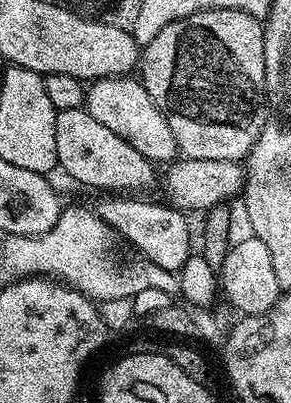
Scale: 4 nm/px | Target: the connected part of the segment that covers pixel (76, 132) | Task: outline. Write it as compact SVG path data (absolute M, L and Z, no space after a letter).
M85 108L59 110L56 116L56 156L58 166L74 182L102 192L142 192L154 182L155 163L150 162L128 140L92 120Z

